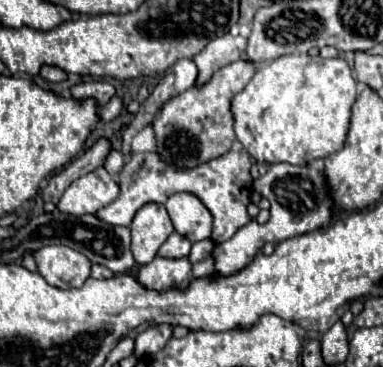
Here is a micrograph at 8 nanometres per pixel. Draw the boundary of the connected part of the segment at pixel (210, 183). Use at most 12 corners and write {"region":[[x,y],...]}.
{"region":[[229,151],[191,171],[133,153],[119,197],[95,213],[129,227],[147,203],[197,195],[215,243],[247,225],[251,155]]}

